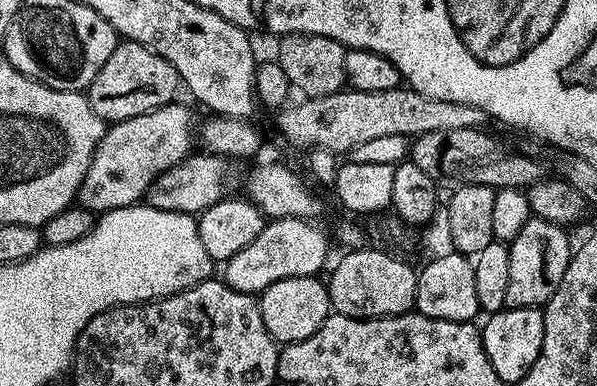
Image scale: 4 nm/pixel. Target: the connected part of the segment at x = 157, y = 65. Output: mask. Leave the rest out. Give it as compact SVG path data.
M123 40L116 45L113 56L105 60L105 68L97 72L85 93L93 112L97 112L104 123L114 124L169 105L176 101L178 90L181 90L179 73L169 60L141 44Z

